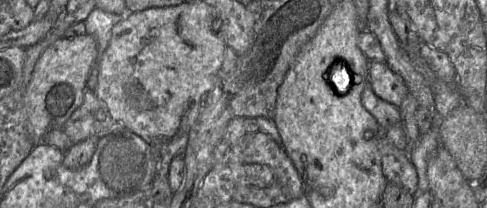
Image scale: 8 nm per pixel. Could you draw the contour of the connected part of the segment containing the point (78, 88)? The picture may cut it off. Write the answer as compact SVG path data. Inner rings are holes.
M87 33L61 37L43 51L23 97L27 129L35 144L42 142L49 131L62 129L66 120L82 104L96 55L97 42Z

